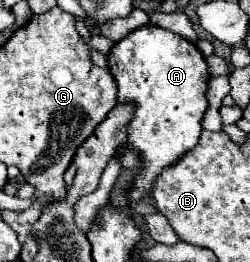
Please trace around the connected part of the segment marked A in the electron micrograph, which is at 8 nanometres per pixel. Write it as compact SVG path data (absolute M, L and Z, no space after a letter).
M145 25L135 31L131 31L127 37L117 41L109 53L109 71L113 73L117 87L119 87L119 101L135 103L137 111L133 121L129 123L129 143L141 153L143 165L141 165L141 175L135 181L135 189L131 191L131 201L139 201L151 187L161 169L165 165L171 165L175 159L179 159L185 151L193 149L199 141L199 135L203 131L201 121L207 109L207 81L209 81L209 71L205 57L201 51L187 39L179 37L173 31L161 29L157 25Z

